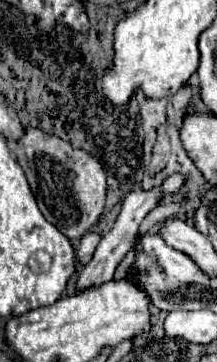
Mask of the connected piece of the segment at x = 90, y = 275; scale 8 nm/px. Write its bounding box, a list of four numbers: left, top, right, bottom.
[77,173,185,291]

